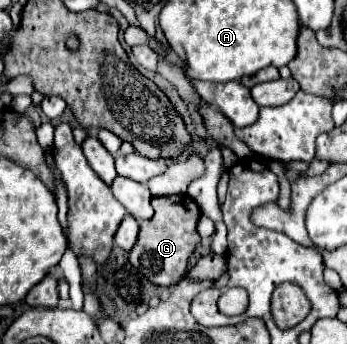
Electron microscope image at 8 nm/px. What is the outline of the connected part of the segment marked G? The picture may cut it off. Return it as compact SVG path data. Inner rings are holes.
M175 194L175 196L161 196L161 198L153 198L153 208L155 208L155 216L151 220L141 222L141 230L139 230L139 240L133 246L133 250L129 252L129 262L153 284L157 286L165 286L171 288L179 282L179 278L183 278L183 274L187 272L187 264L189 258L195 250L195 246L199 244L199 234L197 234L197 222L201 216L199 206L195 204L195 200L187 194Z

